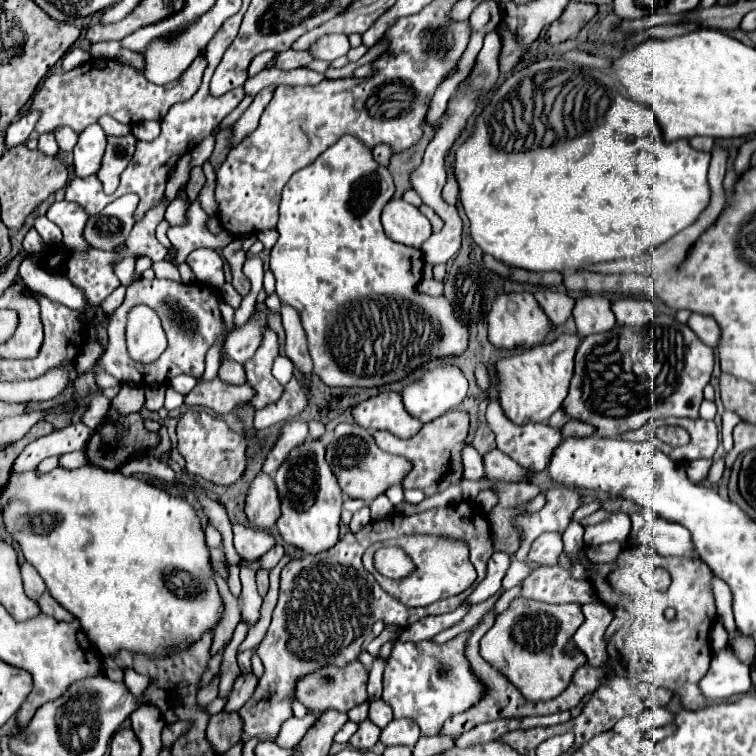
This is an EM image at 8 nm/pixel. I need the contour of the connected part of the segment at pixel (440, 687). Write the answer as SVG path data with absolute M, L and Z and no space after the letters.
M476 626L444 644L436 644L434 640L394 644L382 676L382 700L392 708L394 718L410 718L420 726L424 736L436 736L450 716L466 712L484 696L484 684L476 680L466 658L464 640L474 630Z

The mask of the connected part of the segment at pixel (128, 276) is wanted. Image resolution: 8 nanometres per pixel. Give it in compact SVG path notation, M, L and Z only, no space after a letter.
M122 258L114 264L114 268L116 268L116 276L120 278L120 282L124 286L132 284L132 280L134 280L134 258Z

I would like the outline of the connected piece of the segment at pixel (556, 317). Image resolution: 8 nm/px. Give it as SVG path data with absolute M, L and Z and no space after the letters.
M538 290L534 294L534 298L538 300L540 308L546 312L546 316L552 320L554 326L564 324L574 308L574 298L570 298L568 294L562 292L552 292L552 290Z

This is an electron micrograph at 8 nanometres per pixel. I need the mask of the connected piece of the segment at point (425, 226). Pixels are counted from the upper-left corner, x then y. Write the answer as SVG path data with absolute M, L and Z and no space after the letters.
M390 200L384 206L382 226L388 238L412 248L420 248L432 234L428 218L404 200Z

